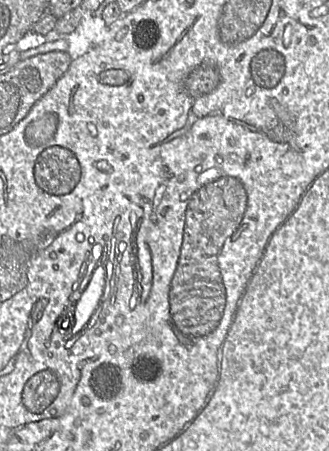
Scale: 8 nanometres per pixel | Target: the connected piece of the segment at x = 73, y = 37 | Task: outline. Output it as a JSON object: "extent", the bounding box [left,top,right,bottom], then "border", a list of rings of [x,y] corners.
{"extent":[63,14,107,60],"border":[[[90,14],[83,19],[80,25],[70,34],[64,35],[63,39],[68,42],[67,53],[74,60],[89,51],[99,43],[105,34],[107,25],[101,15]]]}

